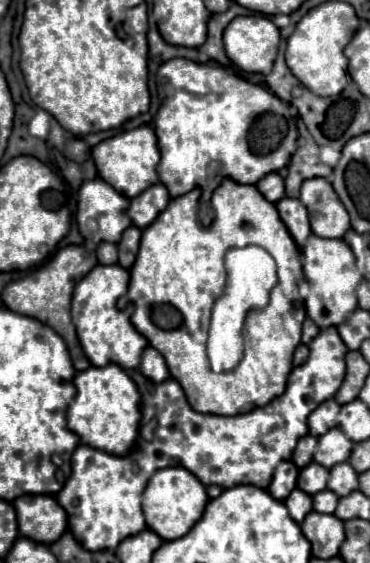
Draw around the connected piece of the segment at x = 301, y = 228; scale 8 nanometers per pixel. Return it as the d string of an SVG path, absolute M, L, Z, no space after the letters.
M283 197L275 205L277 205L277 211L279 211L283 223L287 225L291 237L295 239L295 243L299 247L303 247L307 237L311 235L311 225L309 225L309 215L307 215L305 205L299 199L291 199L291 197Z

